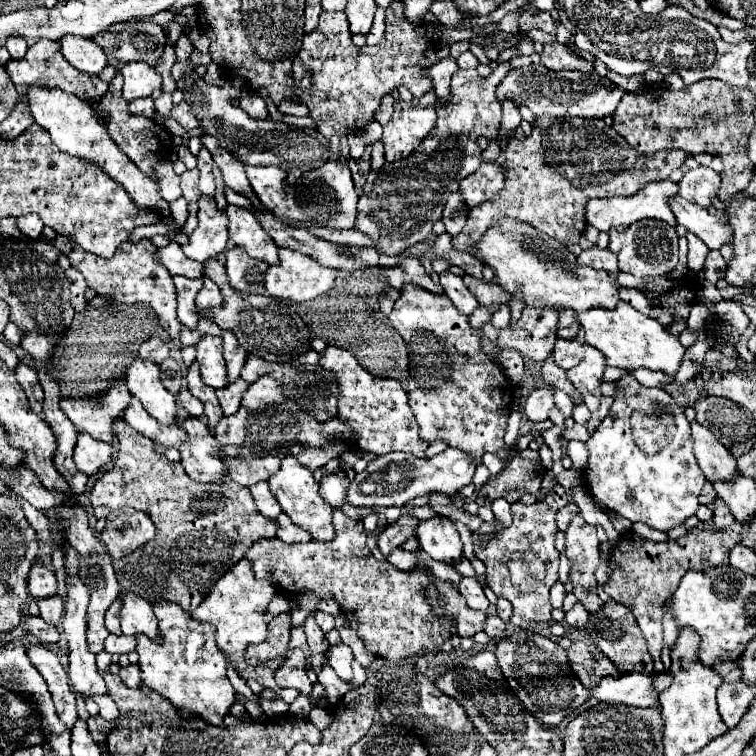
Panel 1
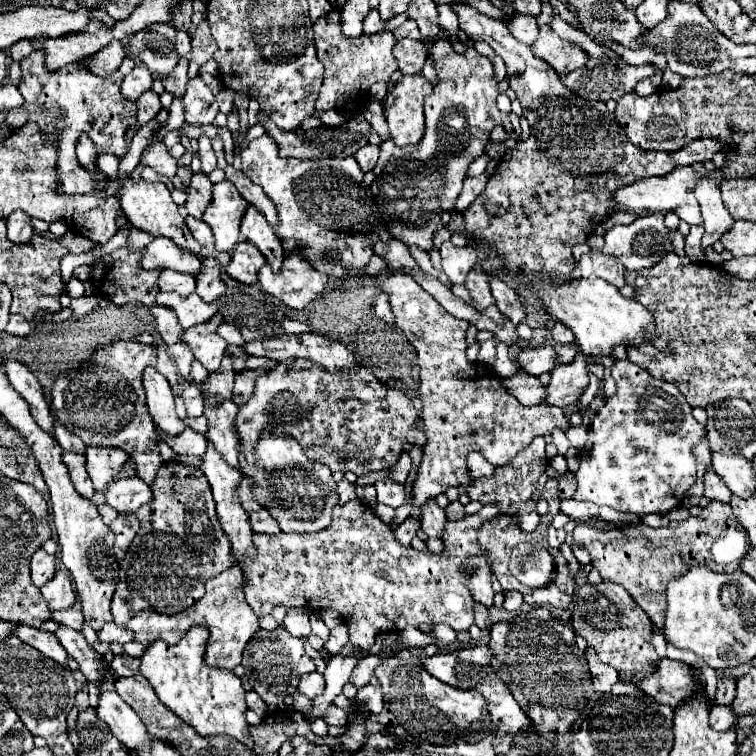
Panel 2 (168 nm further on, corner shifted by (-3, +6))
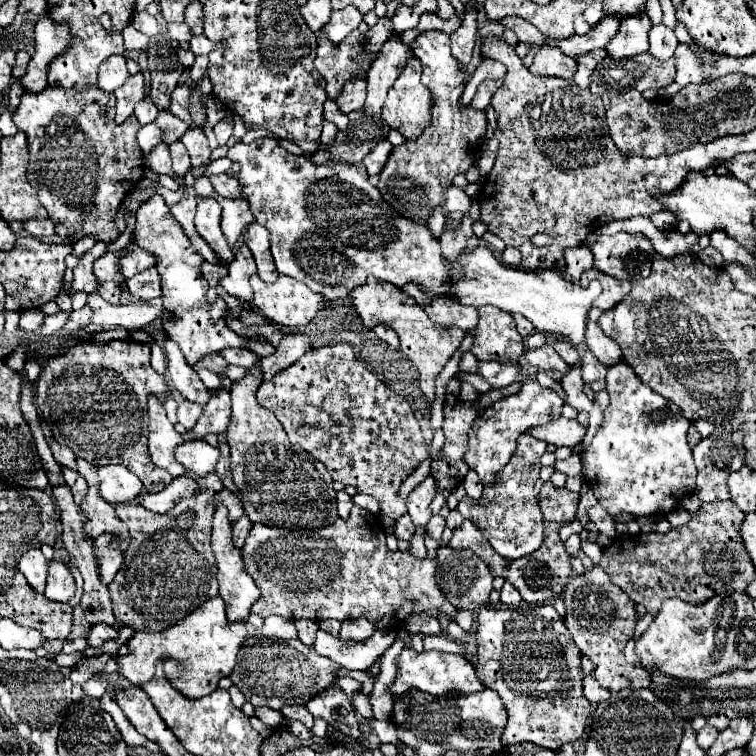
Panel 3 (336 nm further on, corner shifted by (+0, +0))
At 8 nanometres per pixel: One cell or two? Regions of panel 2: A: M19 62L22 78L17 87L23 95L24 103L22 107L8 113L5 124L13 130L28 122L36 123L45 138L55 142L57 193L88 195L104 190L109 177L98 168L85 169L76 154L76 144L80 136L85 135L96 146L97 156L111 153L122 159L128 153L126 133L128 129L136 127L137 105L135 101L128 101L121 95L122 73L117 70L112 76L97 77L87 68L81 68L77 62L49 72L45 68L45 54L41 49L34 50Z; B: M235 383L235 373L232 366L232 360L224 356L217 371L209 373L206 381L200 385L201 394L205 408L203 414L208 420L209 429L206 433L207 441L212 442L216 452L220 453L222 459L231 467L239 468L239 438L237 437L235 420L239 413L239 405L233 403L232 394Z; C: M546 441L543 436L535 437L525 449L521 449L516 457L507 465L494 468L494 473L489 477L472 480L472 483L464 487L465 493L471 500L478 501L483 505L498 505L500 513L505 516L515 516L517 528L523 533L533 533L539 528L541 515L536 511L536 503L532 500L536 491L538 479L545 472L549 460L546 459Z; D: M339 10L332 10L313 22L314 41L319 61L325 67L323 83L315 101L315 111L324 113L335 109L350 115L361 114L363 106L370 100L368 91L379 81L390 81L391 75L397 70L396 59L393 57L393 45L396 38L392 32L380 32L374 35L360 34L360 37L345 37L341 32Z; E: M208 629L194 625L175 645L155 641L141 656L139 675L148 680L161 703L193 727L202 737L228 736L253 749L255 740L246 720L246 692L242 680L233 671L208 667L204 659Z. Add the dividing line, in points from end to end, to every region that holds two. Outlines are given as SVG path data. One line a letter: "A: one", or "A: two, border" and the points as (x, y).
A: one
B: two, border (230, 400), (226, 399), (216, 407), (205, 406)
C: one
D: one
E: one

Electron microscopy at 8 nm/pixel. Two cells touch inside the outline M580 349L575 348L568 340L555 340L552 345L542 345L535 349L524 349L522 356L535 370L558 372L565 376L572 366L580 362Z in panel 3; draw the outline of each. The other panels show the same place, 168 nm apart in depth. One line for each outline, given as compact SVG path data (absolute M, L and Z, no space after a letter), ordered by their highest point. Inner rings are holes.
M555 340L552 347L567 365L576 366L580 362L580 349L575 348L568 340Z
M545 344L535 349L525 348L522 358L532 365L535 370L547 371L549 373L558 372L561 376L565 376L571 368L554 351L552 345Z

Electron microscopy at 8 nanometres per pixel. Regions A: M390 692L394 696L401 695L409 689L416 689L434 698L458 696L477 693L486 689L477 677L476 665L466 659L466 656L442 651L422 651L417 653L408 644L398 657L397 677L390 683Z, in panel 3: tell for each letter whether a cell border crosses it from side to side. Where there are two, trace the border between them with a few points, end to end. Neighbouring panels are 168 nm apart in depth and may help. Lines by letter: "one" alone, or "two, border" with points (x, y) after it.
A: one

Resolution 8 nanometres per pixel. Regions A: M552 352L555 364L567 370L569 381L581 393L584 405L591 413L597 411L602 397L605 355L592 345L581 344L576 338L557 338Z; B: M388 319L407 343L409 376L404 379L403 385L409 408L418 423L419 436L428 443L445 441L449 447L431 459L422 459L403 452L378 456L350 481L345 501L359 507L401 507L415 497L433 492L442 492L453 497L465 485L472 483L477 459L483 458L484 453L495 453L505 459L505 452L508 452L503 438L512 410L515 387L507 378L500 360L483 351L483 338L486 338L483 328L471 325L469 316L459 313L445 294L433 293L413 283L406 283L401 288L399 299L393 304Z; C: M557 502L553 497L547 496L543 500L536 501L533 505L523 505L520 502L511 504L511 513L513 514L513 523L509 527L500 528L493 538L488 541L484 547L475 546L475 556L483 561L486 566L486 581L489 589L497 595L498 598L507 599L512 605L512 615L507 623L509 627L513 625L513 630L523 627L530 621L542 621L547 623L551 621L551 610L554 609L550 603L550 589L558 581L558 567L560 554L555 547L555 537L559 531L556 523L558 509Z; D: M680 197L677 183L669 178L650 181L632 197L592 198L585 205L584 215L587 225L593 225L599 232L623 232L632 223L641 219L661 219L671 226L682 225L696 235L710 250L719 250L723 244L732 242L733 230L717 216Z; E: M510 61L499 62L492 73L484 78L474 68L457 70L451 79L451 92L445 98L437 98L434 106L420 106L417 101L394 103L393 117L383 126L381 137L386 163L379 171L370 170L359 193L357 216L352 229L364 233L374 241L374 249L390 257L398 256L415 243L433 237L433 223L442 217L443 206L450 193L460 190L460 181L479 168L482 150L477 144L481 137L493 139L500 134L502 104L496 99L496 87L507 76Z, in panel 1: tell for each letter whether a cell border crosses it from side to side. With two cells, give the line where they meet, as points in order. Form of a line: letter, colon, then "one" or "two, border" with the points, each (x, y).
A: two, border (584, 345), (582, 358), (567, 370)
B: two, border (449, 446), (462, 448), (477, 458)
C: one
D: two, border (677, 194), (672, 194), (666, 201), (677, 225)
E: two, border (434, 106), (436, 121), (418, 145), (407, 157), (399, 161), (386, 162)

